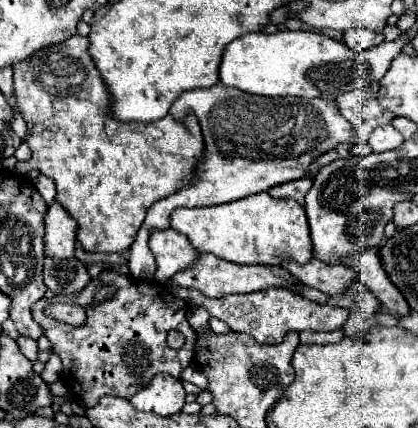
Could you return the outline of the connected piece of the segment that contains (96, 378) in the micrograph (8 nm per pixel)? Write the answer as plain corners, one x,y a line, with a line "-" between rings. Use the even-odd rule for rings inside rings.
101,271
99,279
93,279
81,293
55,295
49,303
77,303
87,313
85,323
73,327
47,315
45,299
33,307
33,319
43,327
45,337
53,343
53,351
63,359
63,381
85,407
95,407
105,395
131,399
141,387
147,387
153,375
165,373
181,379
183,369
191,365
197,335
187,321
189,305
177,299
169,285
123,277
115,271
-
101,285
111,285
115,293
111,299
97,303
95,291
-
171,329
181,331
187,339
179,351
167,345
167,331
-
71,331
75,333
75,343
69,343

